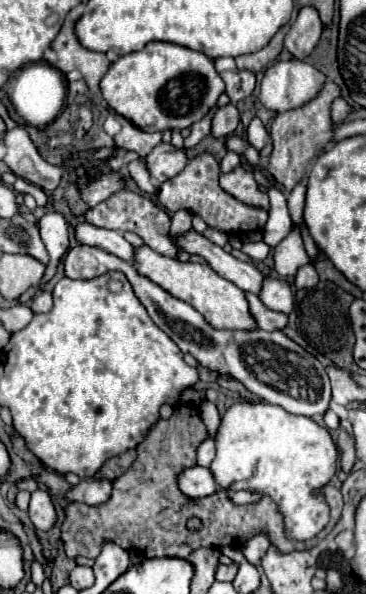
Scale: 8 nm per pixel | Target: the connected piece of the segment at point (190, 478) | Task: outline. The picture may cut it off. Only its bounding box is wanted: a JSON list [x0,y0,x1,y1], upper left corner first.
[177,466,217,498]

